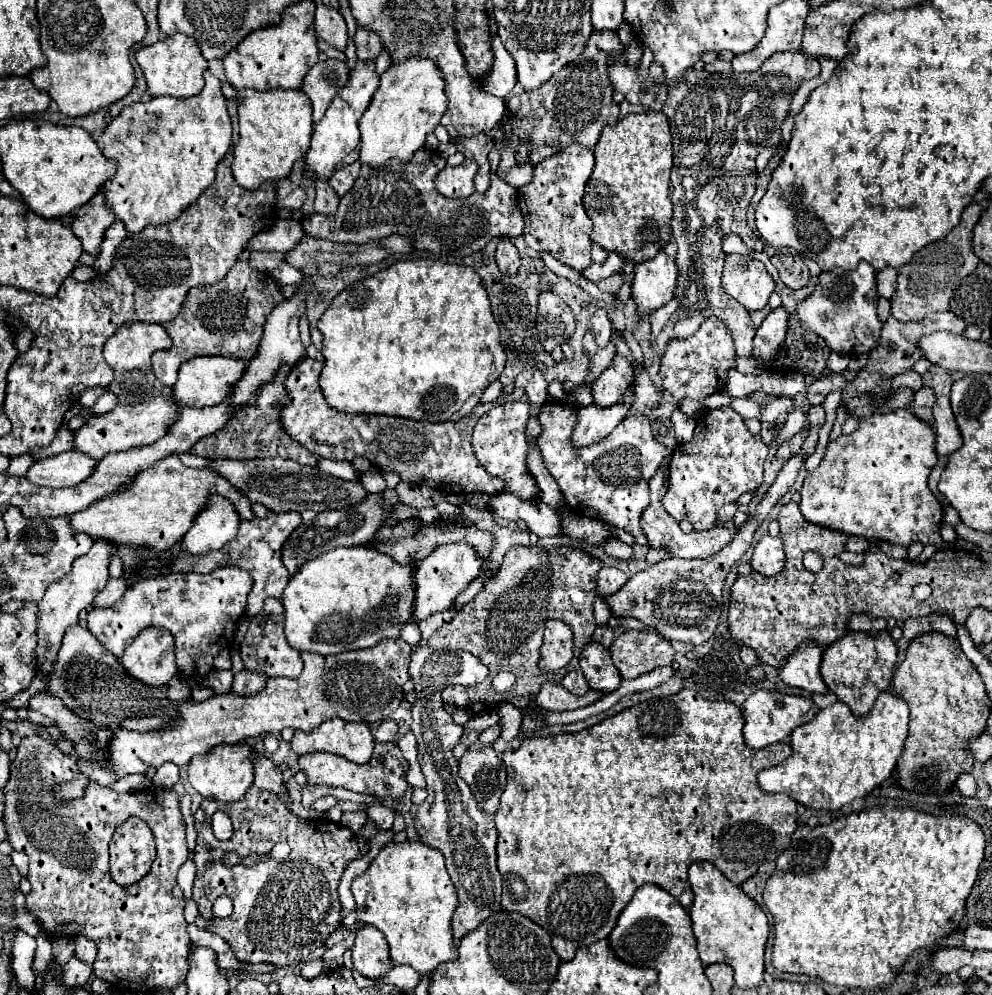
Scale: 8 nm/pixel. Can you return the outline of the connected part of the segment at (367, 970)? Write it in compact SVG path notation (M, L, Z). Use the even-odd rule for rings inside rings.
M376 926L358 928L352 948L352 962L354 968L366 978L380 978L392 968L388 958L388 942L384 940L384 934L376 930Z

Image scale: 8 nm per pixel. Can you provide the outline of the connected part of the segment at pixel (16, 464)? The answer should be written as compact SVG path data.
M24 454L24 456L16 456L16 458L10 458L10 466L8 466L8 472L14 474L14 476L24 476L28 472L28 466L32 466L32 456L30 454Z

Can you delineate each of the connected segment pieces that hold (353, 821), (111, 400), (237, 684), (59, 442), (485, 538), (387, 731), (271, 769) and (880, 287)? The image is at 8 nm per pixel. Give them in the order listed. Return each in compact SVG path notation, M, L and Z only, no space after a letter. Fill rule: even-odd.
M350 812L344 814L340 820L340 826L348 826L348 830L352 830L352 834L356 834L356 830L360 830L360 824L366 822L366 814L364 812Z
M106 390L106 392L100 396L100 400L90 408L90 410L92 410L90 416L104 416L104 414L112 412L116 404L118 404L118 398L116 398L110 390Z
M242 670L238 674L234 674L234 684L232 684L232 692L236 694L256 694L266 686L264 674L256 674L252 670Z
M63 424L57 431L56 440L54 440L48 448L38 448L38 450L34 450L32 456L44 458L44 456L54 456L54 454L60 454L60 452L68 452L68 450L74 448L73 440L73 432L67 424Z
M472 528L472 534L468 534L470 538L470 544L476 548L476 552L478 552L478 556L480 558L488 558L490 556L490 552L492 552L492 544L494 544L494 538L492 538L492 534L486 534L486 532L480 532L480 530L474 530Z
M384 720L380 724L380 728L376 730L376 740L380 740L380 742L392 742L396 732L398 732L398 724L394 720Z
M258 754L254 758L254 768L256 768L256 776L254 776L254 786L258 786L260 790L268 790L274 794L282 794L286 792L284 780L282 780L282 772L278 770L278 766L274 766L272 760L268 760L266 756Z
M888 266L876 274L876 292L880 298L892 298L894 290L896 290L896 270Z

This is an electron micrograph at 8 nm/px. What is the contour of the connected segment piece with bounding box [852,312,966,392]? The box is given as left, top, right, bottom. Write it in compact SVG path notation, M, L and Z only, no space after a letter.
M936 312L934 320L922 320L922 322L900 322L894 316L888 318L888 322L882 328L880 334L880 346L876 346L876 350L870 352L868 356L868 364L864 370L858 372L858 378L852 382L856 392L870 392L876 386L880 386L886 378L892 378L896 374L902 374L906 370L912 368L912 364L916 364L922 356L918 350L918 338L922 334L928 332L936 332L936 330L946 330L946 332L954 332L954 334L964 334L966 330L966 322L962 318L958 318L952 312Z

